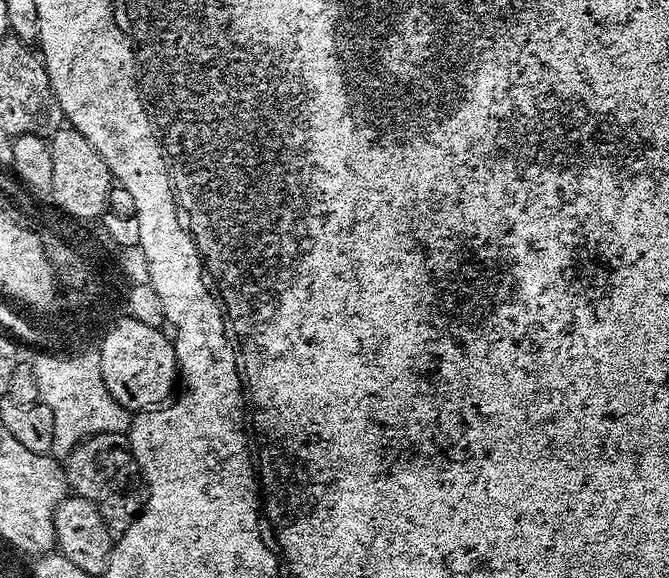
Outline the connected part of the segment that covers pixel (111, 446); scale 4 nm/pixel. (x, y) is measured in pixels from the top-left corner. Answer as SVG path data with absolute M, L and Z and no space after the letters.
M123 432L114 434L94 434L87 436L81 444L76 444L63 461L64 477L68 479L69 489L75 495L94 502L97 508L107 509L111 500L120 500L129 496L133 500L133 513L139 514L144 509L146 485L138 462L132 453L127 435Z

